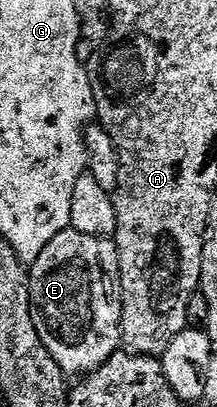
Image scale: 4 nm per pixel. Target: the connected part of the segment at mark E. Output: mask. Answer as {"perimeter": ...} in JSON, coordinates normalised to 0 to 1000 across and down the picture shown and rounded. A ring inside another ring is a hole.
{"perimeter":[[[341,560],[258,575],[184,634],[134,651],[138,769],[184,840],[309,926],[378,929],[516,882],[562,845],[562,695],[544,688],[544,609],[521,587],[369,575]]]}

